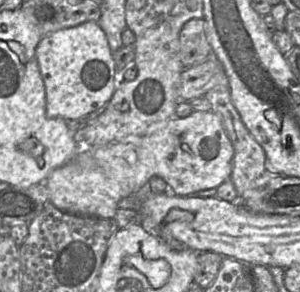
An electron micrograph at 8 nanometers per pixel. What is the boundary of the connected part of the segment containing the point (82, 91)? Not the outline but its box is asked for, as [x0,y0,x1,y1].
[36,22,115,121]

